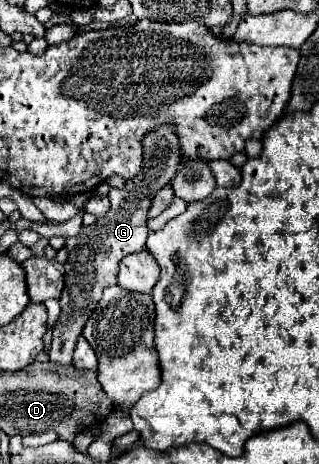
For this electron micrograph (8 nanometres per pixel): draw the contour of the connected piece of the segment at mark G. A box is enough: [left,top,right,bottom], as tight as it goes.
[49,125,181,365]

